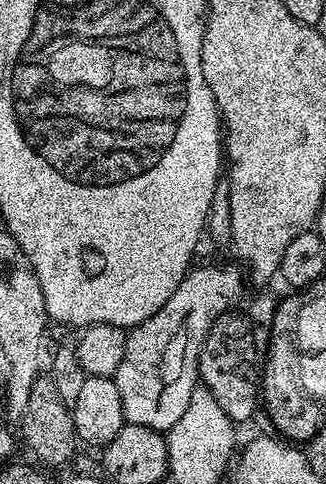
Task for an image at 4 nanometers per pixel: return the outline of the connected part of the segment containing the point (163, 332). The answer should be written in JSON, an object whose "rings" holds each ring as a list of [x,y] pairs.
{"rings":[[[235,266],[226,272],[218,272],[212,267],[198,276],[195,270],[173,290],[173,298],[145,322],[127,332],[125,358],[117,366],[114,382],[117,394],[121,394],[123,419],[128,424],[145,426],[155,432],[167,433],[173,422],[181,419],[189,394],[200,383],[199,351],[217,318],[217,313],[225,304],[240,297],[240,275]]]}

